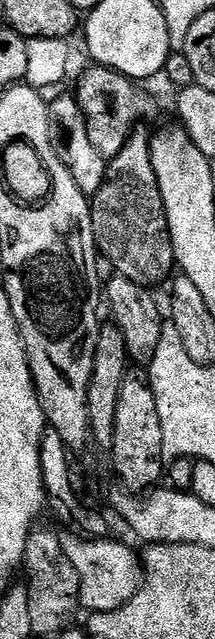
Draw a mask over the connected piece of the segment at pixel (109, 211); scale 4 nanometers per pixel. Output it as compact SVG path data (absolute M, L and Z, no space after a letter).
M144 125L137 126L132 132L118 157L108 160L104 184L96 195L91 196L90 206L99 254L112 262L112 271L117 276L153 285L173 274L176 254L162 193L158 189L158 177L154 177L152 135Z

